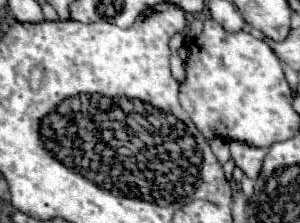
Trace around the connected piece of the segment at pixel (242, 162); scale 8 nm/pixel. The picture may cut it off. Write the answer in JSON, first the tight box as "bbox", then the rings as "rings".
{"bbox":[230,141,266,179],"rings":[[[238,141],[230,143],[230,157],[232,157],[234,165],[240,167],[244,171],[244,175],[250,179],[256,179],[260,175],[264,155],[266,155],[264,149],[252,149],[248,145],[240,145]]]}

